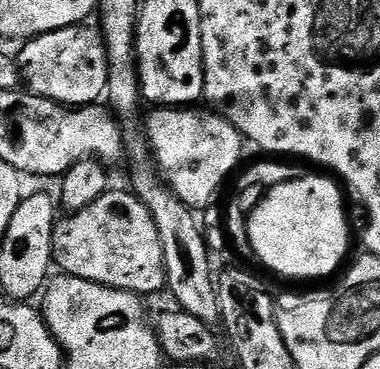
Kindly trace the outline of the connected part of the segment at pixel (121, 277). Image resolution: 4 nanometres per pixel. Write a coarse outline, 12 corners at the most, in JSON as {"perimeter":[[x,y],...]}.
{"perimeter":[[128,190],[52,232],[65,276],[148,298],[166,288],[158,226]]}

